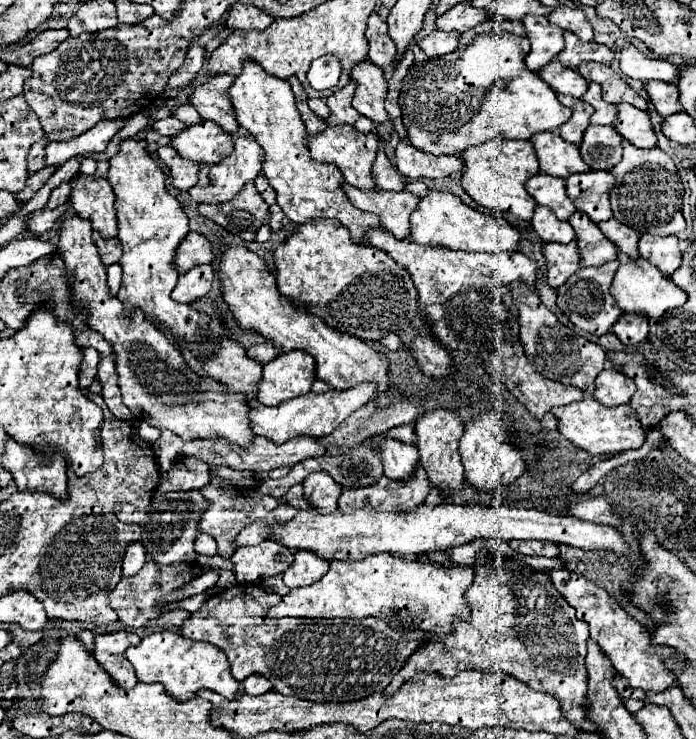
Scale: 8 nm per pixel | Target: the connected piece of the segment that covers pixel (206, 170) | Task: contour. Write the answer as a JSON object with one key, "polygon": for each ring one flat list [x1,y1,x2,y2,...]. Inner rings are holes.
{"polygon":[[235,135,235,147,231,155,223,157,219,163,203,163,199,169,199,181,195,187,189,189,189,195,197,203,231,201,247,181,253,181,261,173,261,163,263,163,261,145,251,135]]}

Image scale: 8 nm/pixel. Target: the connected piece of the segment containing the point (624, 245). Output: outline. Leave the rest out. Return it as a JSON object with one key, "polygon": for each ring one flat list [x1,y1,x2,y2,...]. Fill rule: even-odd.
{"polygon":[[609,219,609,221,599,223,599,229,605,233,607,239,611,239,619,247,619,251,629,255,631,259,641,257,639,255,639,247,637,247,639,237,637,237,637,233,633,229,629,229,627,225,619,223,617,219]]}

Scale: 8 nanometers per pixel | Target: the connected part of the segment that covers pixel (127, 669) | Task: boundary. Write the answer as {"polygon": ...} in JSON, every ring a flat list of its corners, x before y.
{"polygon":[[131,631,95,635,95,651,93,651,95,659,111,675,111,679,123,687,131,687,137,683,135,671,131,669,131,663,123,657,123,653,131,645,139,645,139,641,141,637]]}

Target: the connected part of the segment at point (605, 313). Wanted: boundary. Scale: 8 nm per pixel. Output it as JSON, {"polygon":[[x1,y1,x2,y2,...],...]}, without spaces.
{"polygon":[[609,261,601,267,585,267,579,269,577,273,573,273,569,277,569,281,557,289,557,307,569,317,569,321,591,333,591,335,605,335,611,331,611,327,617,323,617,319,621,317,621,309,619,305,615,305,615,299,609,293,609,285,615,277,615,271,619,267,619,261]]}

